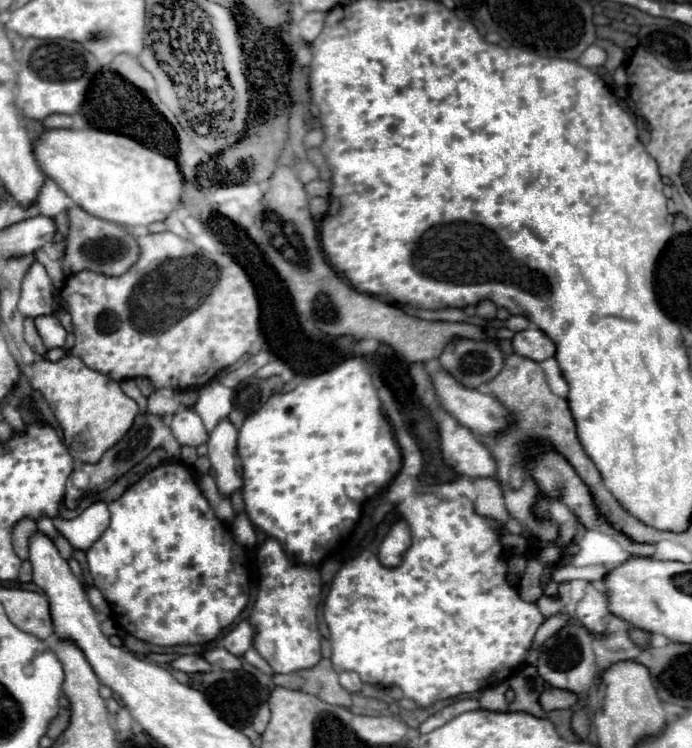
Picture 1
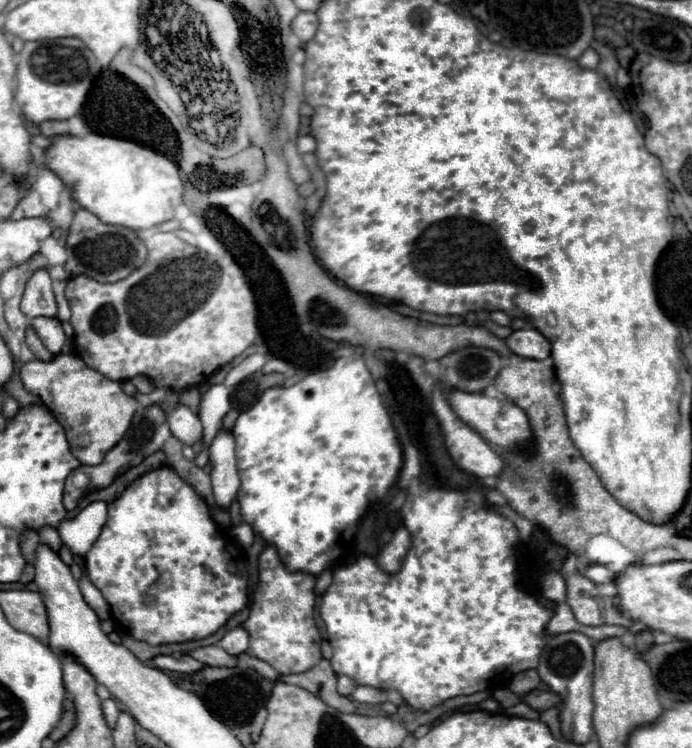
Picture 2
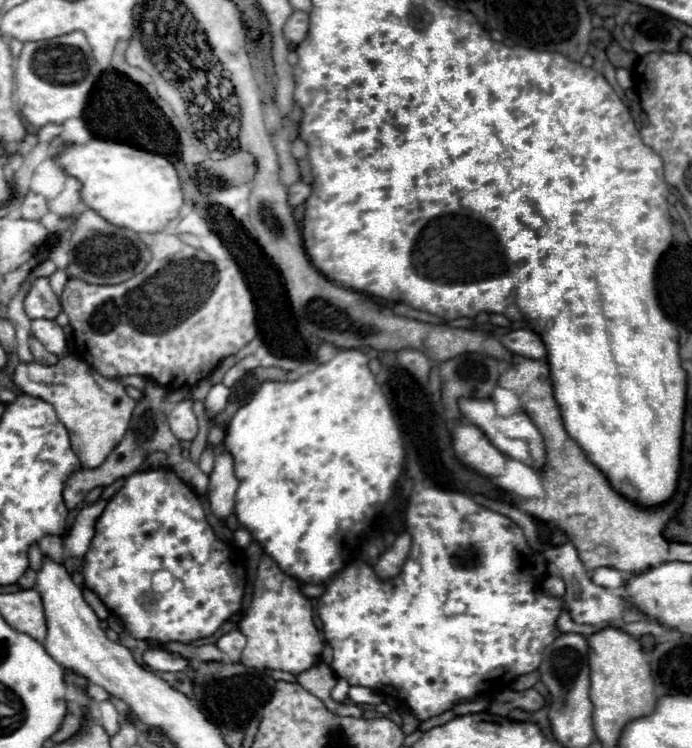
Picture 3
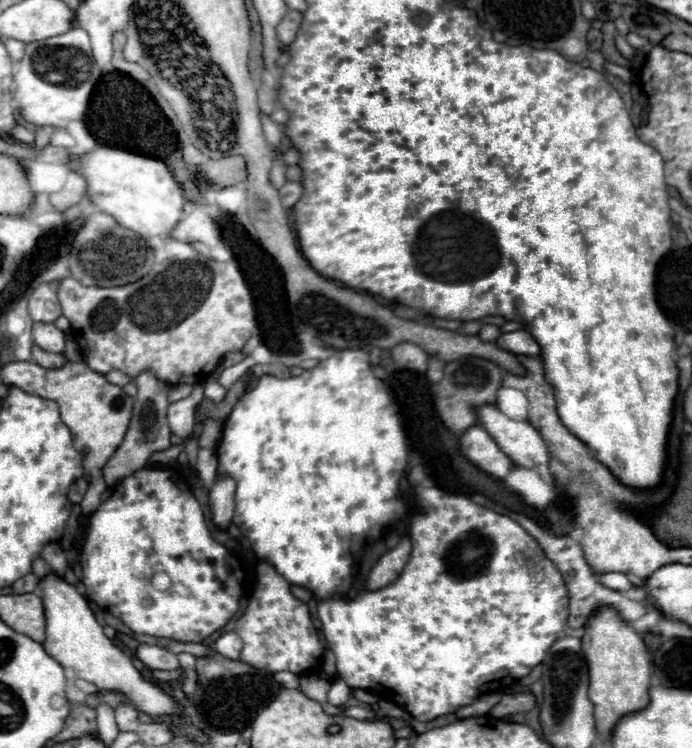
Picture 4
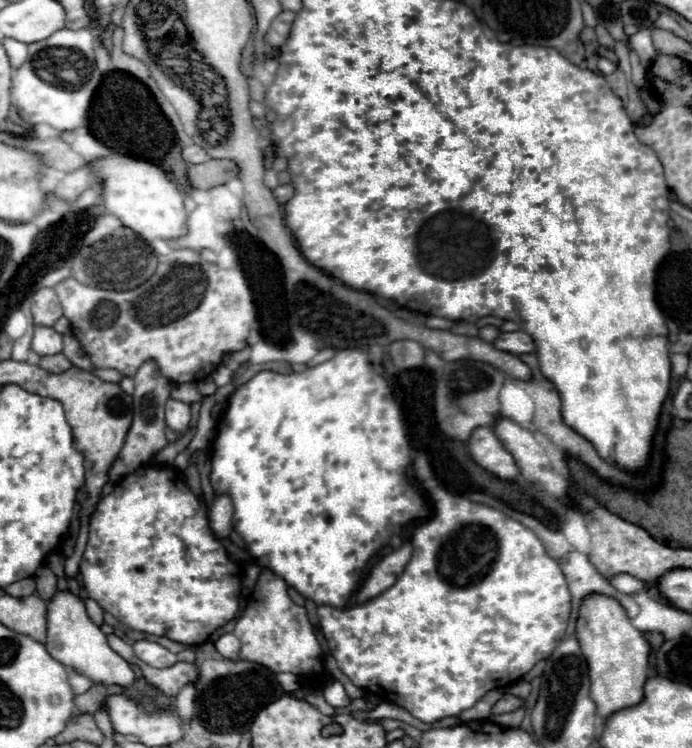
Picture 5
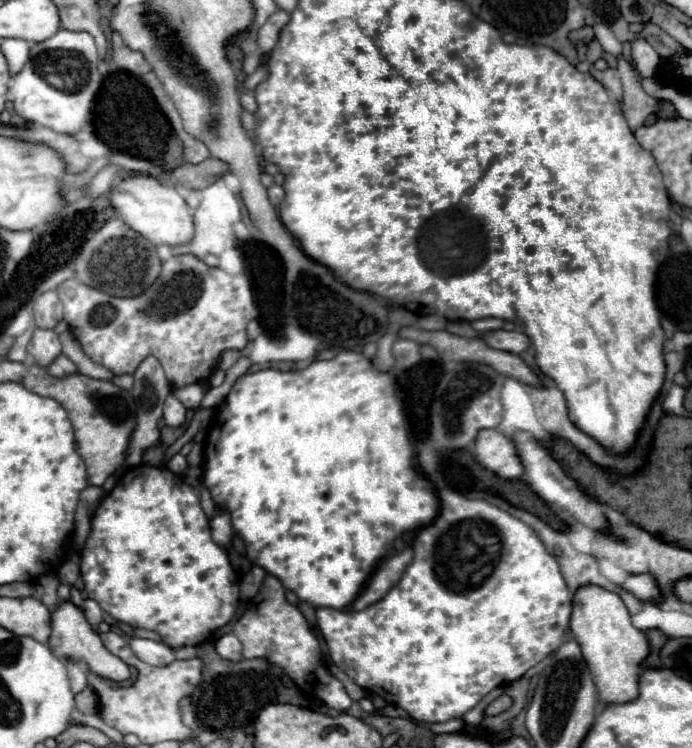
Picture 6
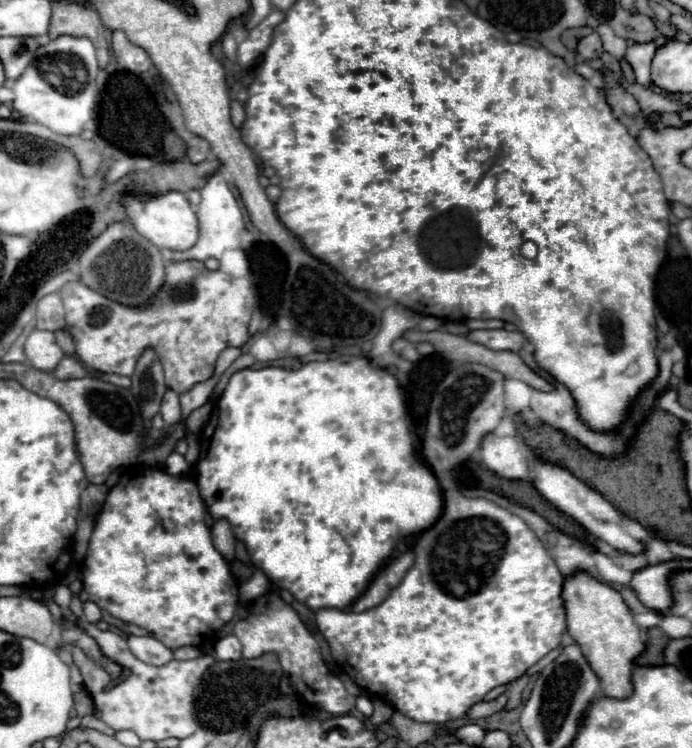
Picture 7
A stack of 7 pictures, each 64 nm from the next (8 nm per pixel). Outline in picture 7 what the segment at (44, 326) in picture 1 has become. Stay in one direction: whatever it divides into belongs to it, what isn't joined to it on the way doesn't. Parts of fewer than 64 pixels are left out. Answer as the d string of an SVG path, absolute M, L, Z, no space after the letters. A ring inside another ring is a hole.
M34 330L24 344L24 352L30 364L44 372L52 372L52 368L56 368L56 364L64 356L60 346L56 344L54 332L48 330Z

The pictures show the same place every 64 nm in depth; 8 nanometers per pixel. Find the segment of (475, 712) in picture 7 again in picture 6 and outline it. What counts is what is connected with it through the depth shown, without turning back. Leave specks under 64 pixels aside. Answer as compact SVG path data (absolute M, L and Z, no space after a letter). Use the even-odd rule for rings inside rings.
M502 694L500 698L496 698L488 708L486 708L486 716L496 716L502 714L504 710L508 710L512 706L512 698L508 694Z

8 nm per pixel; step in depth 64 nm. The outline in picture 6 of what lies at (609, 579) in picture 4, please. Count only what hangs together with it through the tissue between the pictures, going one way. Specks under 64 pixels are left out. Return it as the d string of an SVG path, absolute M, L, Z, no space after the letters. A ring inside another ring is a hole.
M648 574L628 576L626 582L622 584L622 588L626 592L634 594L638 600L660 600L660 592L658 592L652 576L648 576Z

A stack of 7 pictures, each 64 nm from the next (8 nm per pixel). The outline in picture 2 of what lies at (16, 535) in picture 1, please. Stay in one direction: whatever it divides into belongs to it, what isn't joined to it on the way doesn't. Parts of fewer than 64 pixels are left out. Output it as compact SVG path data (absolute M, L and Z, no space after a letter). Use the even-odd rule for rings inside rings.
M24 530L22 532L22 538L20 538L20 552L24 556L26 562L34 562L34 550L36 550L36 544L38 544L38 532L36 530Z

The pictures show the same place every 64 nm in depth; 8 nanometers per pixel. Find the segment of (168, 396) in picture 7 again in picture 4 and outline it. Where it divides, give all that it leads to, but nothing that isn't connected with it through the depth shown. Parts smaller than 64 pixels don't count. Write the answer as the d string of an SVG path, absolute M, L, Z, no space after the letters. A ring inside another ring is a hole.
M196 384L188 398L168 406L168 424L176 436L188 438L194 432L194 424L196 424L194 408L202 400L204 400L204 384Z

